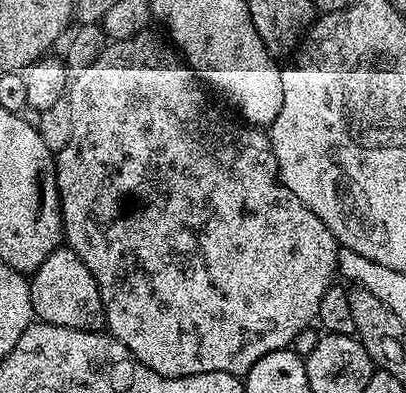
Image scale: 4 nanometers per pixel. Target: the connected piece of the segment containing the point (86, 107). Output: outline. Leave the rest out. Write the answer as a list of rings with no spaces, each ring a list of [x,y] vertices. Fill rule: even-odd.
[[[146,31],[122,41],[109,41],[101,54],[87,67],[76,70],[68,82],[67,100],[71,107],[71,139],[67,147],[56,154],[57,194],[61,200],[61,227],[68,248],[83,259],[87,271],[99,287],[105,308],[108,332],[143,367],[164,377],[190,377],[211,371],[227,371],[244,375],[259,359],[280,349],[290,348],[293,340],[317,321],[319,303],[338,276],[339,246],[335,235],[281,182],[275,151],[264,128],[224,117],[209,102],[210,94],[196,73],[185,64],[172,44],[152,37]]]

